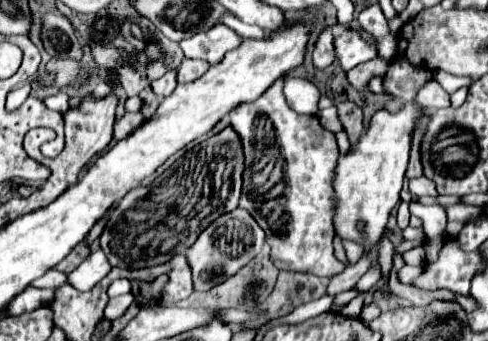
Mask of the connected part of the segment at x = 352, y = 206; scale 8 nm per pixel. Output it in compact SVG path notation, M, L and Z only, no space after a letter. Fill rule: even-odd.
M415 103L403 105L399 111L389 113L385 109L377 111L371 121L369 129L363 137L351 145L347 155L341 155L335 169L335 231L343 239L357 241L361 245L373 245L381 239L389 213L399 203L399 191L403 187L411 137L415 127L421 123L423 111ZM357 221L365 221L363 233L357 231Z

